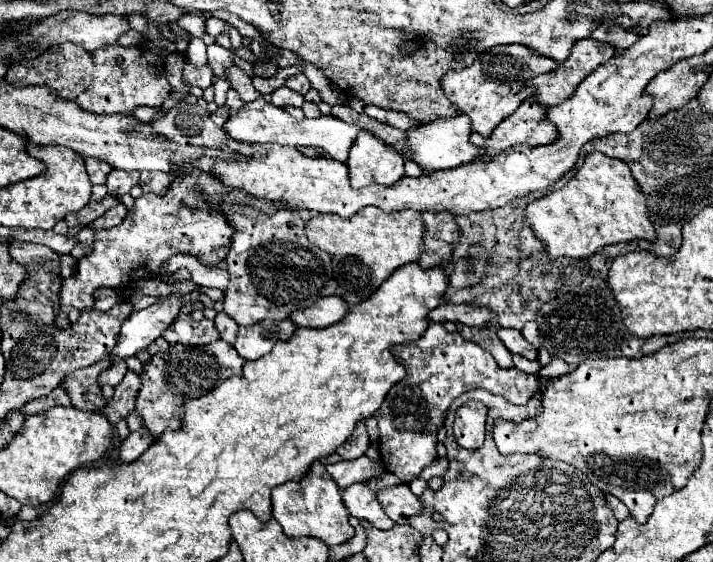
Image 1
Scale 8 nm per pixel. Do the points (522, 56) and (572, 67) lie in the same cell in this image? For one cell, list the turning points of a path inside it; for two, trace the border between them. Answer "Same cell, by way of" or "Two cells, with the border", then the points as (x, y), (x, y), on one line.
Two cells, with the border (532, 97), (534, 90), (525, 86), (525, 82), (535, 78), (535, 76), (539, 76), (539, 74), (555, 70), (558, 63)

